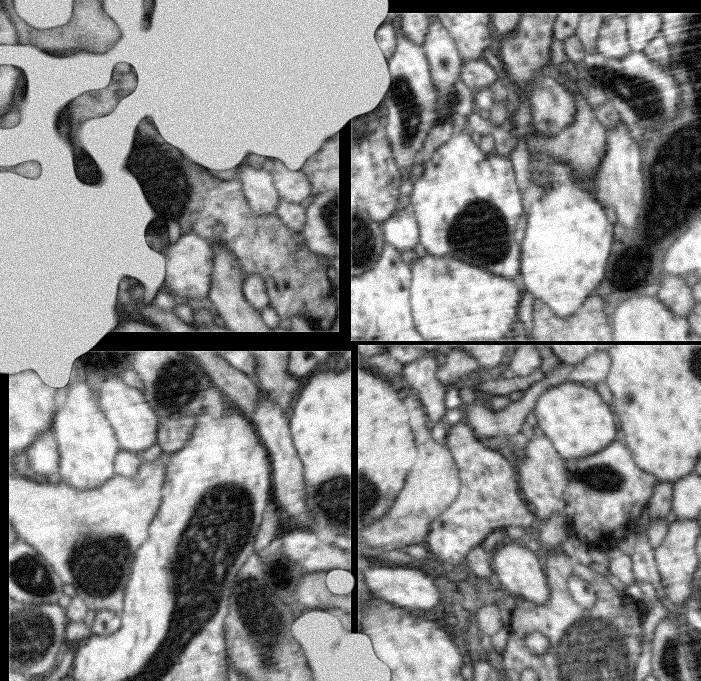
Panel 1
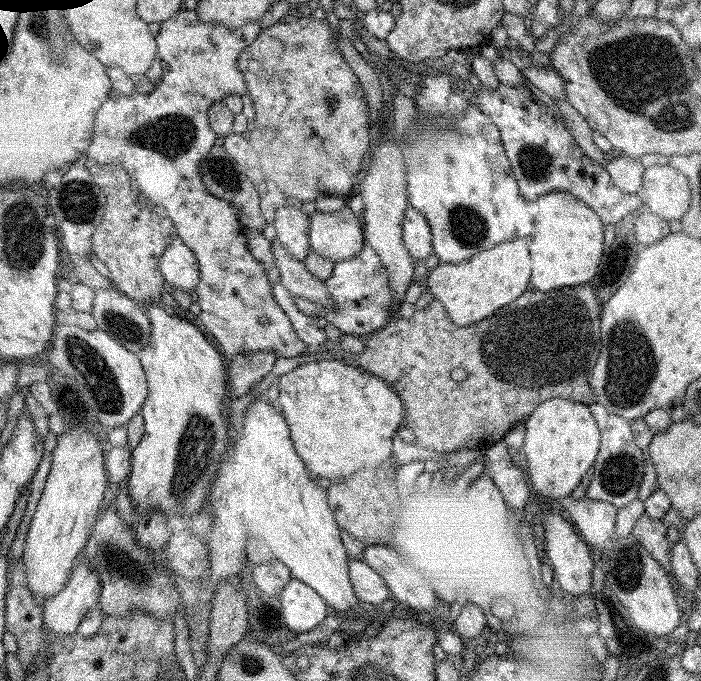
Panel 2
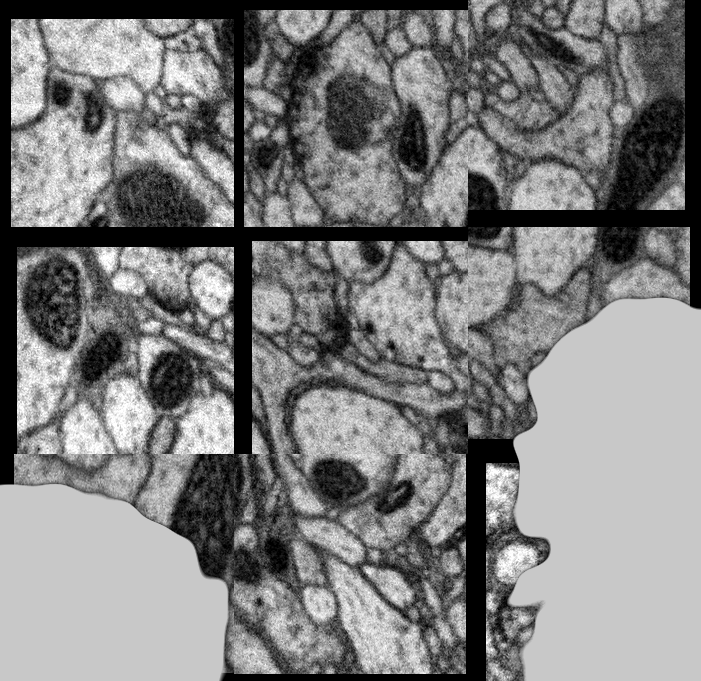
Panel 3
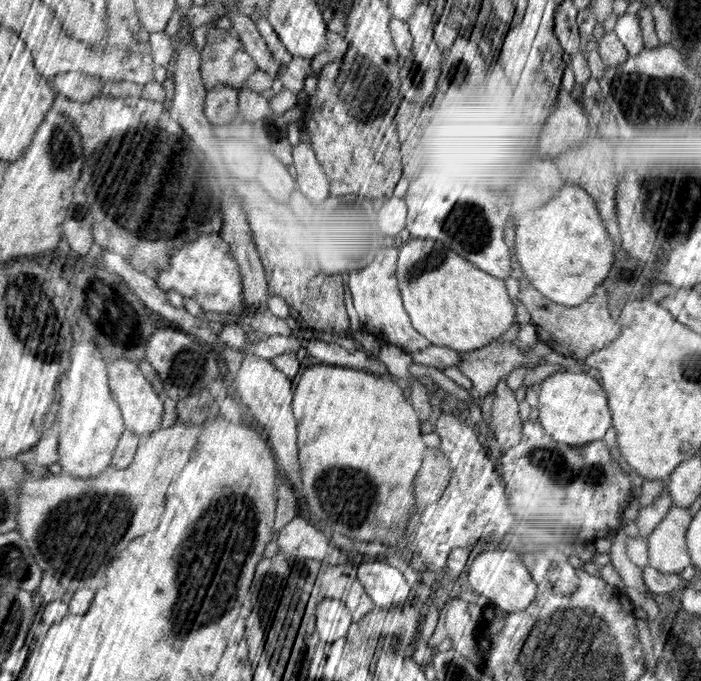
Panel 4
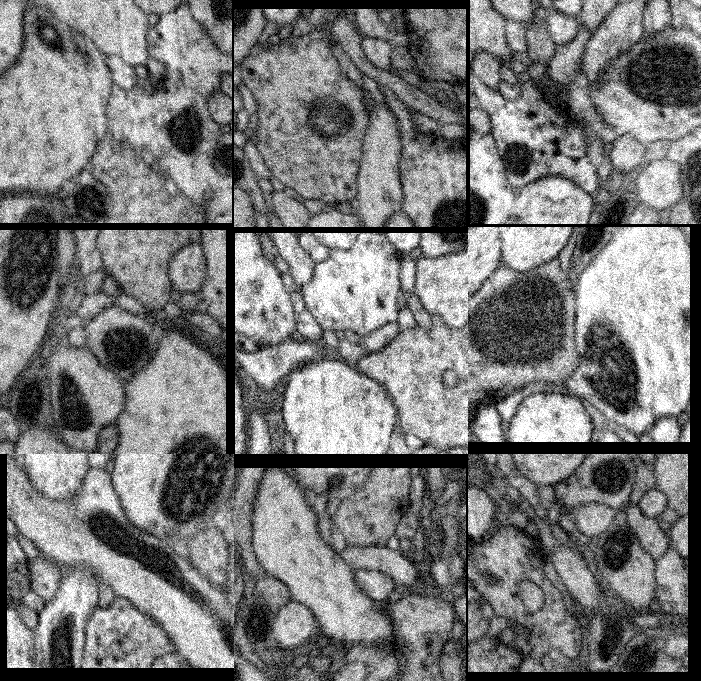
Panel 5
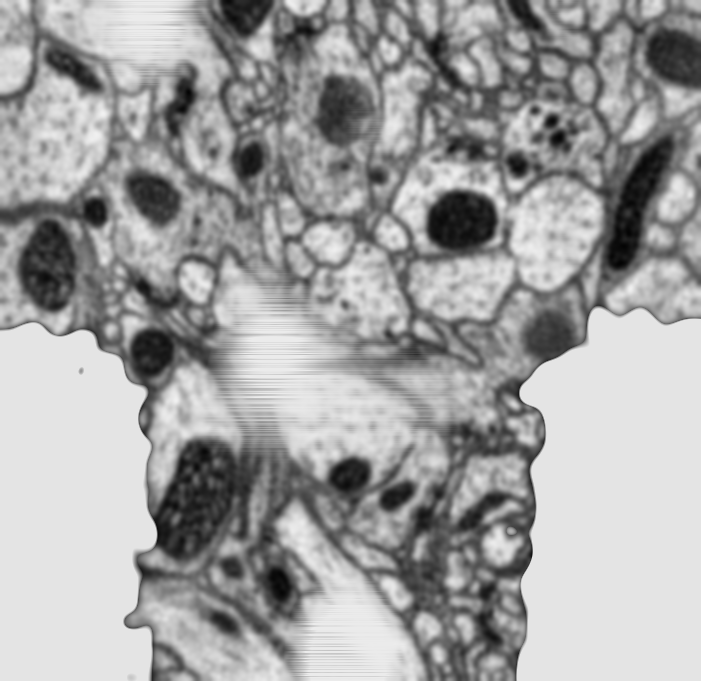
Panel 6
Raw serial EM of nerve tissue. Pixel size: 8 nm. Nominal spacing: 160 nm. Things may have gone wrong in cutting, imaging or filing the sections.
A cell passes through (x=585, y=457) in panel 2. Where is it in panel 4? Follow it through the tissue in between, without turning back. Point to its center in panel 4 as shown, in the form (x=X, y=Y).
(x=574, y=408)

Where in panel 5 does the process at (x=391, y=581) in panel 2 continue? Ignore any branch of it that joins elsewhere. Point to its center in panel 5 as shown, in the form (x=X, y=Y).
(x=393, y=563)

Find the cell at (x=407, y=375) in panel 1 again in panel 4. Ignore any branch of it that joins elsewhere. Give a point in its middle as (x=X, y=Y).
(x=471, y=506)

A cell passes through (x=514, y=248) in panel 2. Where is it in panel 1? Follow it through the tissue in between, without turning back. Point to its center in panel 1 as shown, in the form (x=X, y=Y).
(x=454, y=305)

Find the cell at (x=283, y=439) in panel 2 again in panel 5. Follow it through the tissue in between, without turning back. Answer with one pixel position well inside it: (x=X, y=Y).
(x=286, y=536)

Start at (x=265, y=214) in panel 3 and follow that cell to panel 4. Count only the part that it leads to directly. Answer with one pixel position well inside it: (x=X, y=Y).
(x=273, y=176)

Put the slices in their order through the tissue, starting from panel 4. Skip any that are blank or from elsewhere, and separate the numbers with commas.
4, 1, 3, 6, 5, 2

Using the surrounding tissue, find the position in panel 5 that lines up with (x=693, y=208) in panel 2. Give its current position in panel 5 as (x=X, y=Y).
(x=679, y=191)

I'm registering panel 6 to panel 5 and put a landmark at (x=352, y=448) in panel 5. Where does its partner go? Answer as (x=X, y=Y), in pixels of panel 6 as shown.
(x=363, y=444)

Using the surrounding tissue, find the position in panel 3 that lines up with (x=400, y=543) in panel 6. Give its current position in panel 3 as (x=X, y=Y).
(x=390, y=541)

